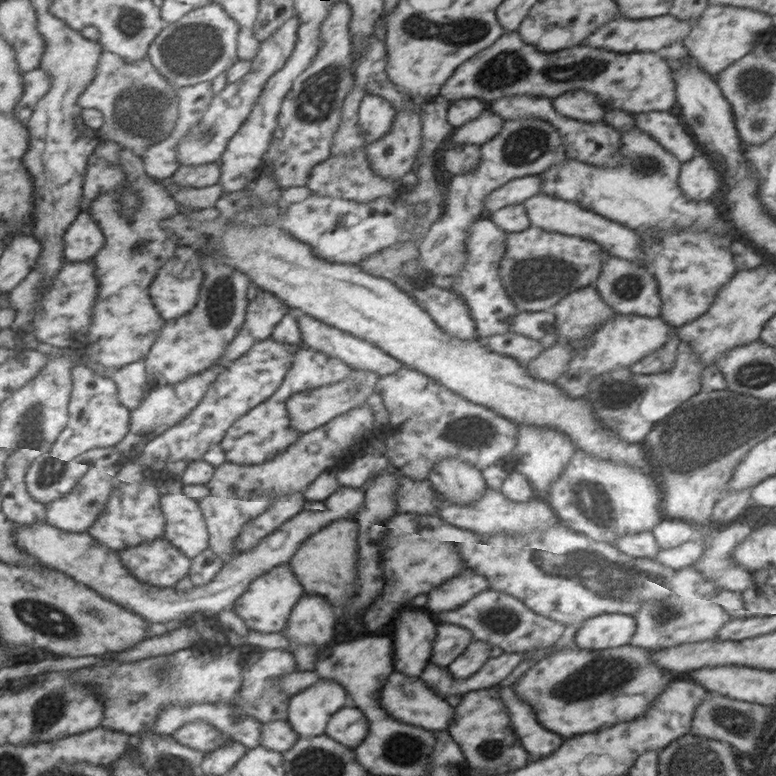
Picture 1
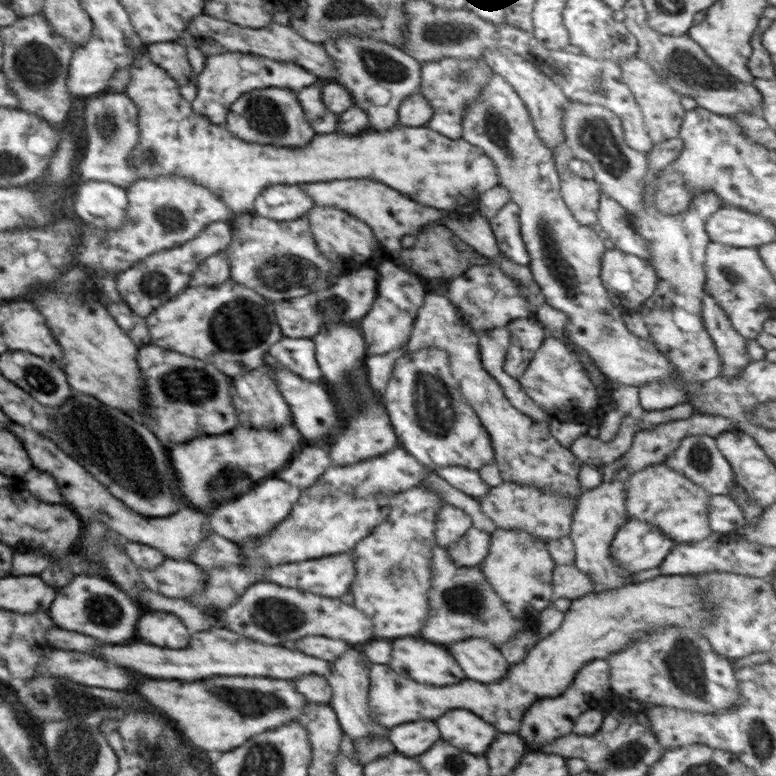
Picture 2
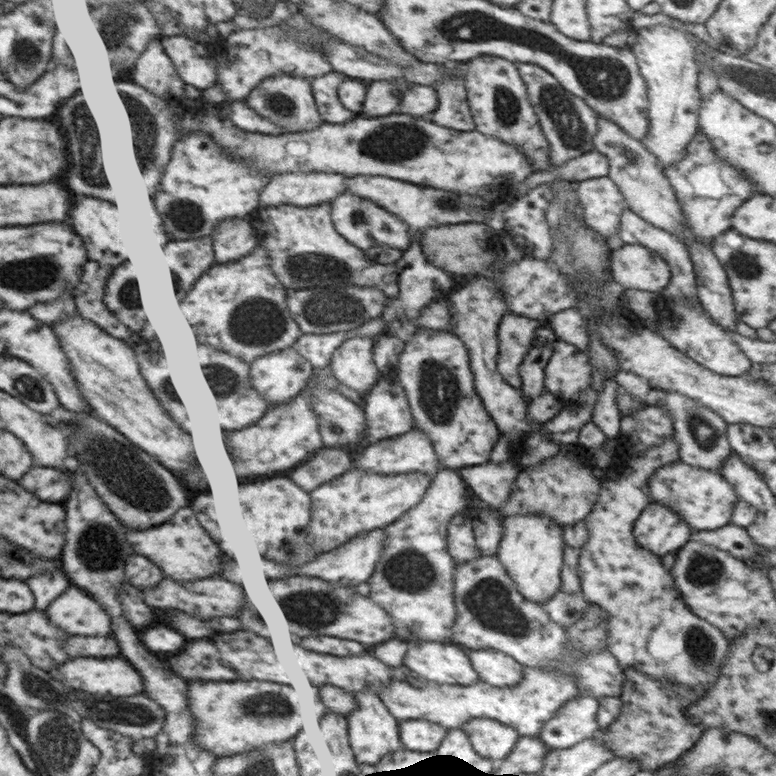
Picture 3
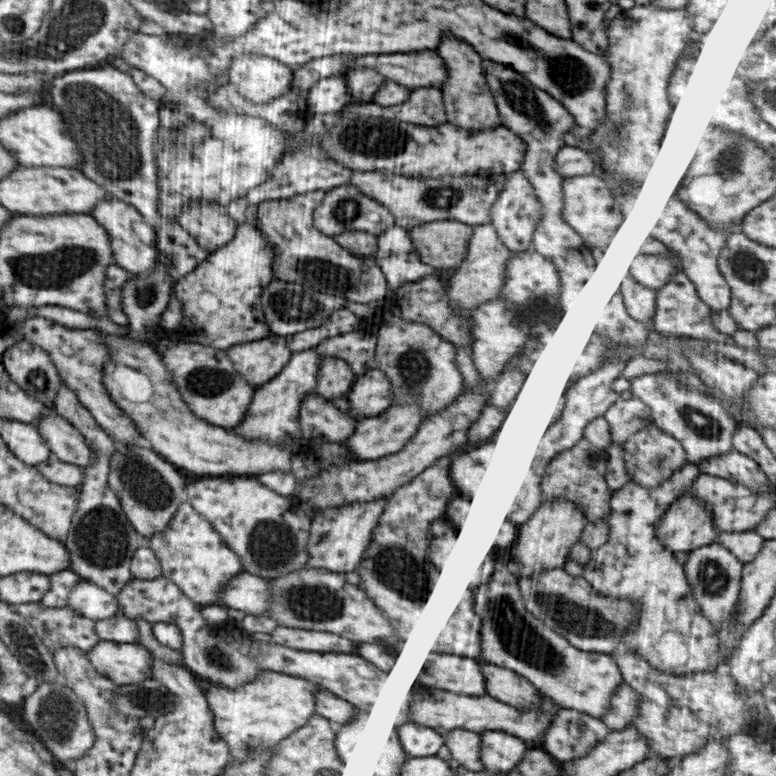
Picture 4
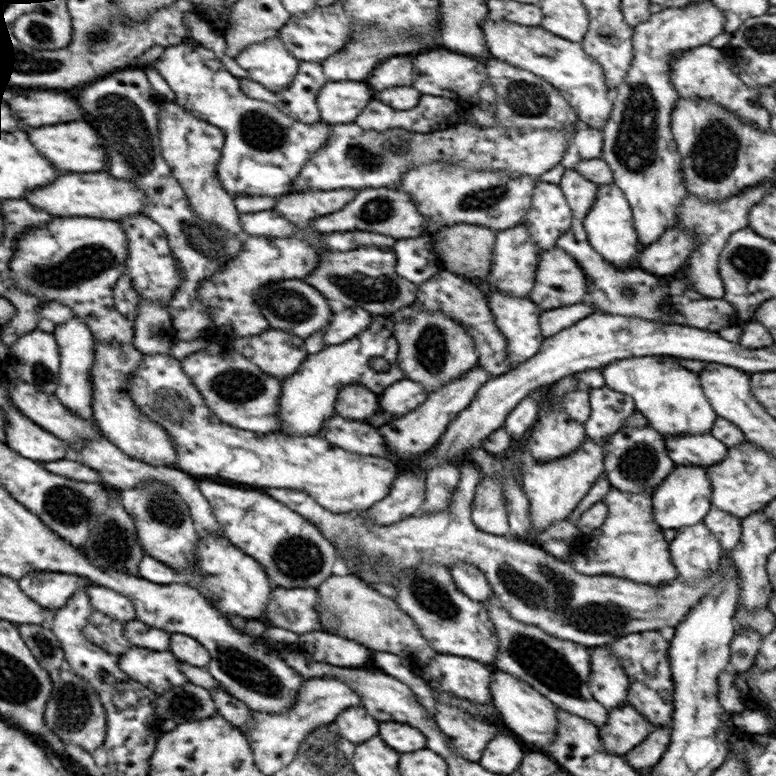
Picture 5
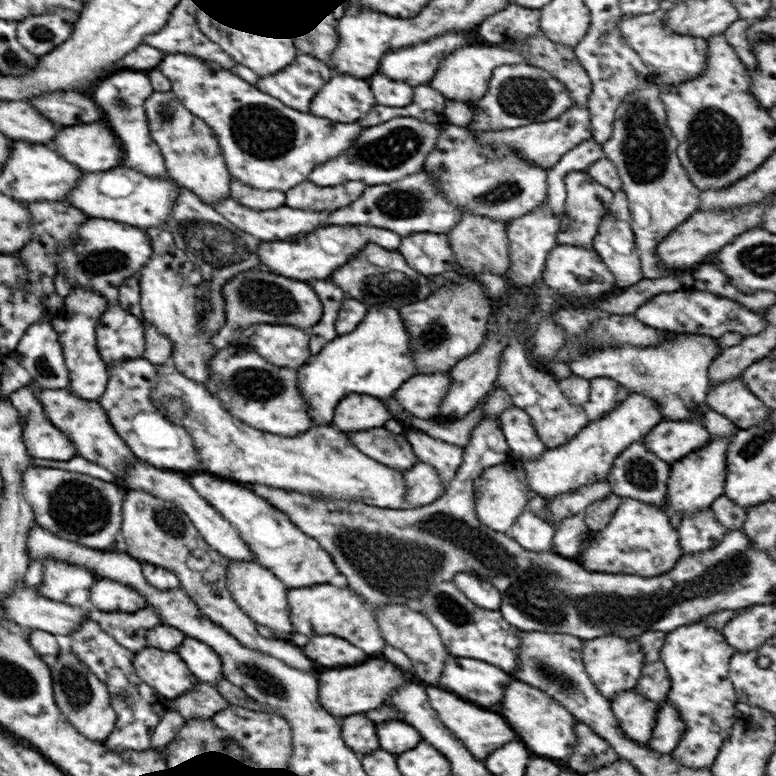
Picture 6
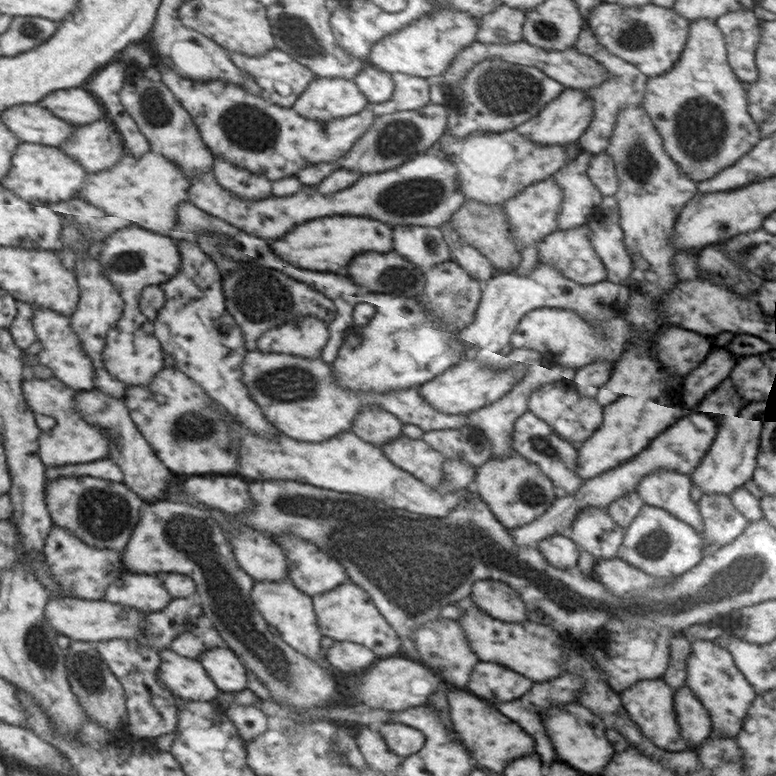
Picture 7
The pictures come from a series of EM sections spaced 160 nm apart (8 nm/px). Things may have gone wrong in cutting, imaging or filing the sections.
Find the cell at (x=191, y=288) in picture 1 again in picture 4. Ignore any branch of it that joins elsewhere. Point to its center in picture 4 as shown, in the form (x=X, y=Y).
(x=652, y=271)

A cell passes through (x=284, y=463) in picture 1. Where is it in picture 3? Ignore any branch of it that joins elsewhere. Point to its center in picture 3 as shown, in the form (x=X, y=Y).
(x=435, y=370)

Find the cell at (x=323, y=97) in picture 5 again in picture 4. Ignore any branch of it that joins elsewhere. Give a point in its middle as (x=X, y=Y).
(x=329, y=97)

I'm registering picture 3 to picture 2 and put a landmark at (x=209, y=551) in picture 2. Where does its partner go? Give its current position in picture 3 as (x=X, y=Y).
(x=198, y=555)

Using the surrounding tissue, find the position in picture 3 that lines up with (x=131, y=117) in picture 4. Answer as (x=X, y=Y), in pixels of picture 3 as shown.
(x=162, y=122)

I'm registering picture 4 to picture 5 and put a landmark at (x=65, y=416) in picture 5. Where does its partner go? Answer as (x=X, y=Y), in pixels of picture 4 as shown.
(x=62, y=415)

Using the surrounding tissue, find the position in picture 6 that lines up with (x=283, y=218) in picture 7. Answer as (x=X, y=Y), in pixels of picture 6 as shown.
(x=296, y=221)

